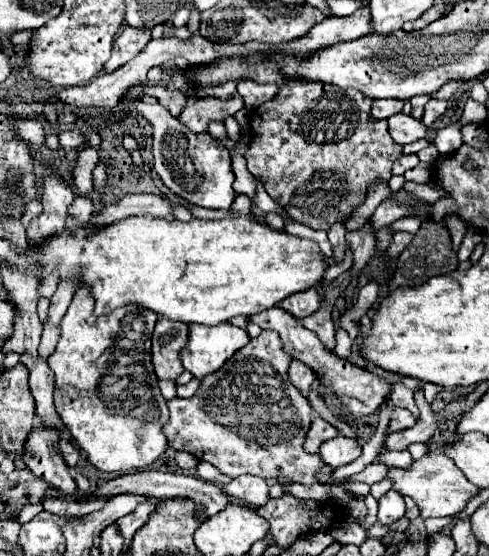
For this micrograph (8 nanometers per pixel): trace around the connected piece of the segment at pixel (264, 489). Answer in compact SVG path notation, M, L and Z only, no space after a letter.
M248 476L246 478L236 478L226 486L226 494L254 504L254 506L264 506L270 498L268 498L268 484L264 482L264 478L256 478L256 476Z

